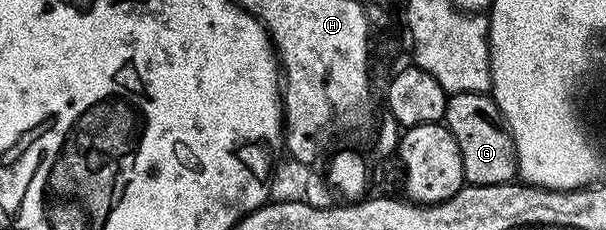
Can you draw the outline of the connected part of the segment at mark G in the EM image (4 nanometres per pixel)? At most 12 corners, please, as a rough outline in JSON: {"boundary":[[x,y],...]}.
{"boundary":[[451,94],[444,124],[469,186],[515,178],[514,142],[489,94]]}

